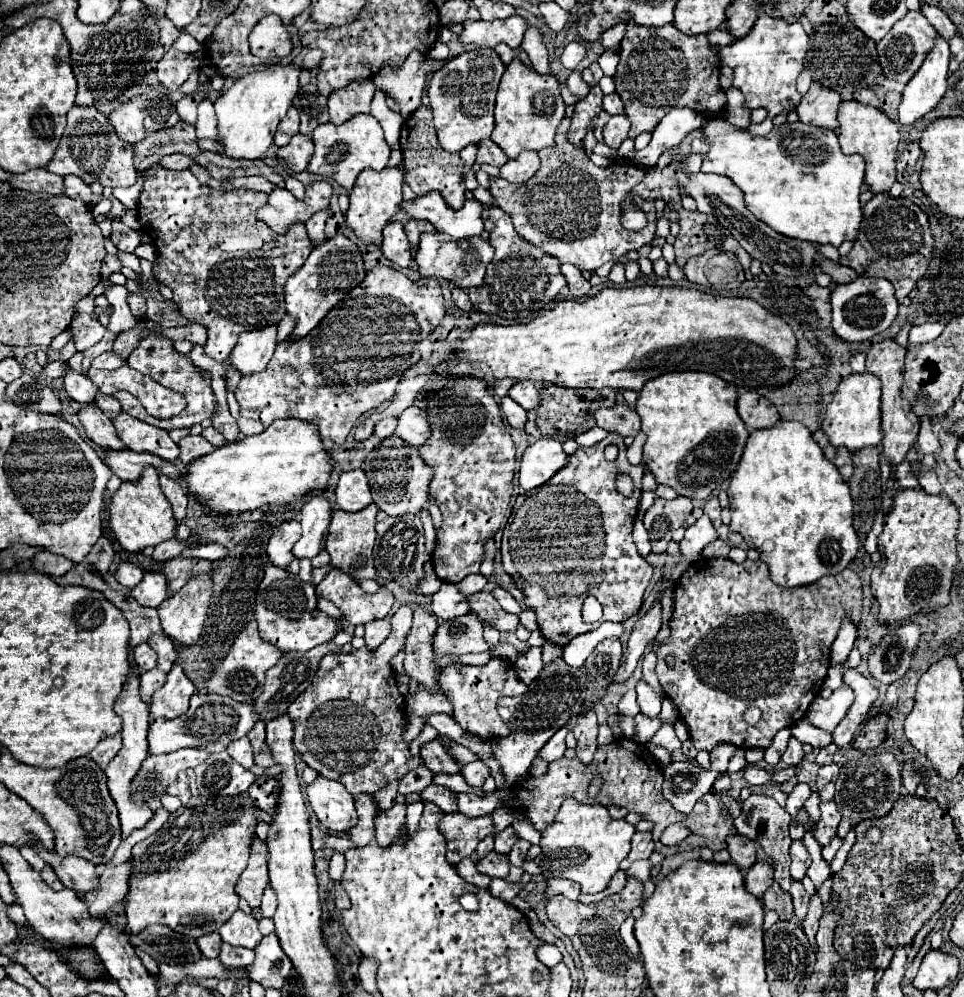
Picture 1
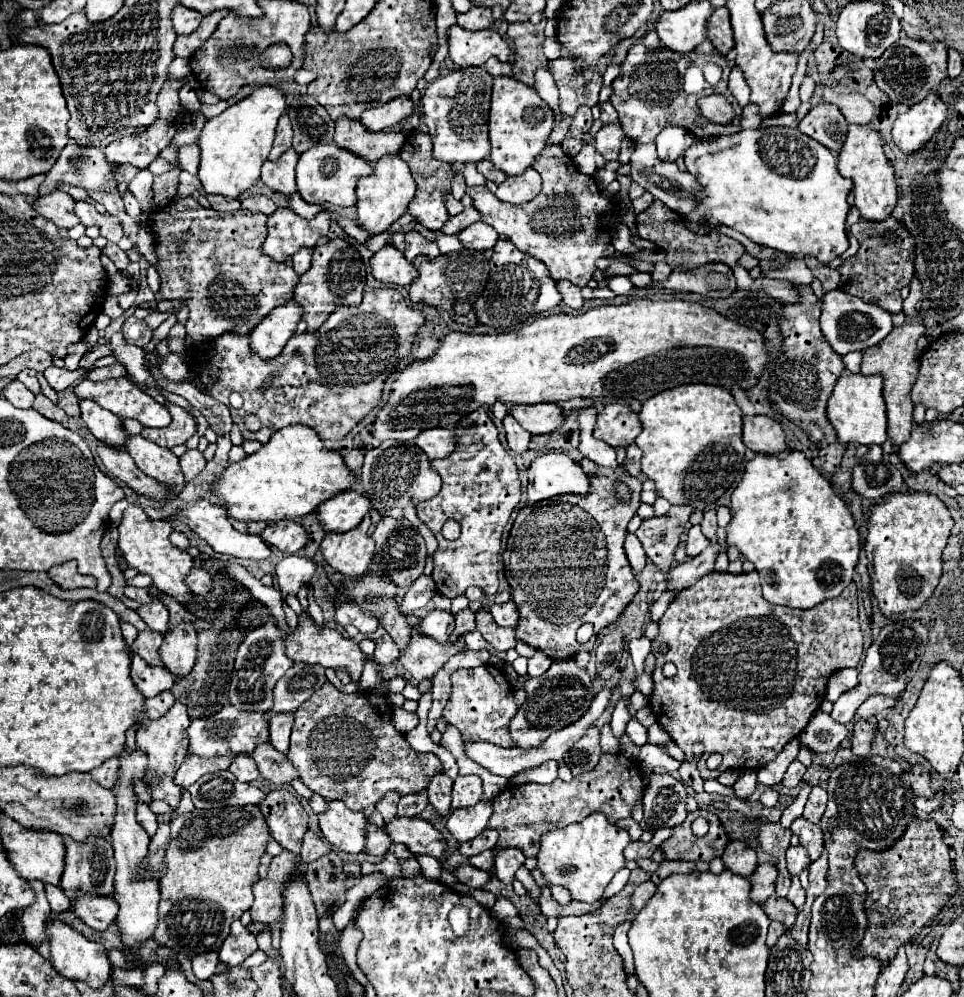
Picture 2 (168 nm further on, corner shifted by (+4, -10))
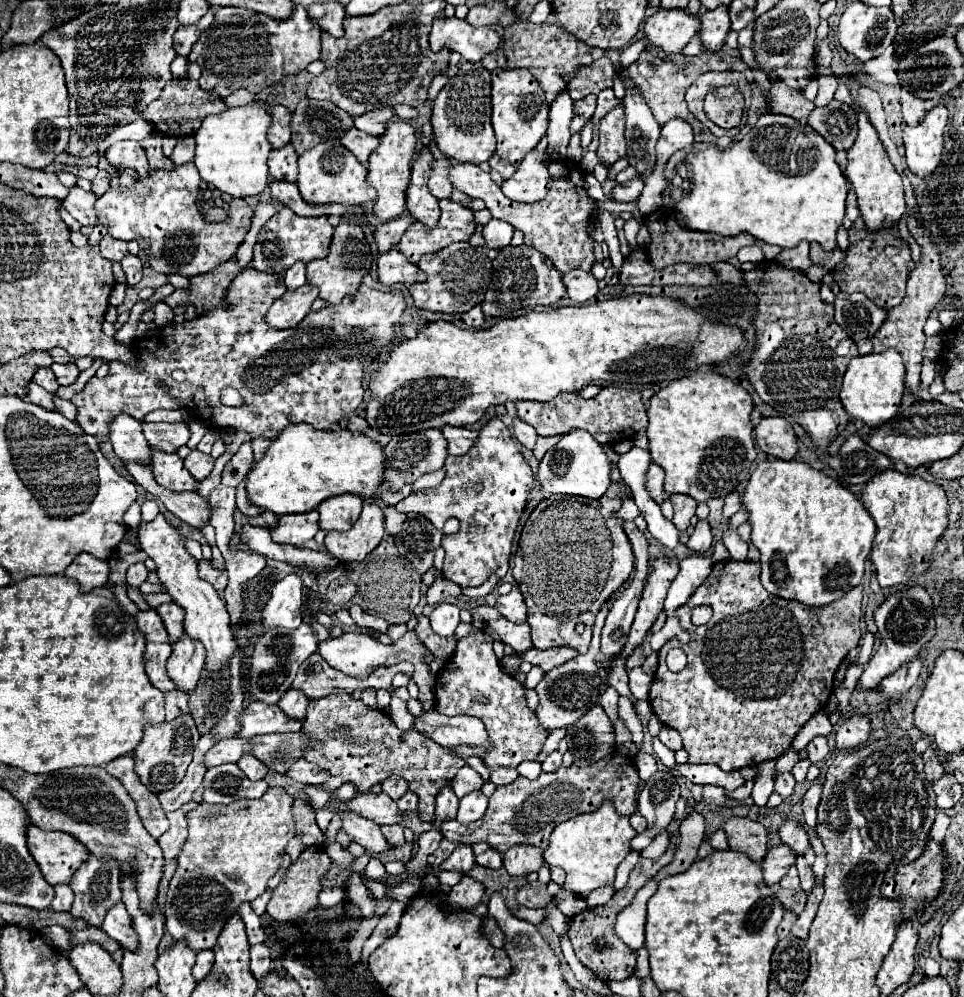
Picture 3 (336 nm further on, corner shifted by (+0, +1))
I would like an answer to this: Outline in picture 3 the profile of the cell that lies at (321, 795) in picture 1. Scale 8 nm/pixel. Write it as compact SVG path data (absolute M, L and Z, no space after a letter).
M341 814L343 818L343 830L349 834L349 838L357 844L361 844L367 852L379 854L389 850L389 842L381 834L379 824L361 818L359 814Z

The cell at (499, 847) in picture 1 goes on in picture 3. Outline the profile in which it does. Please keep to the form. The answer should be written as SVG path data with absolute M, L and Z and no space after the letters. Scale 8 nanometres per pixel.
M519 844L503 854L503 866L511 876L531 874L543 866L543 852L539 848Z

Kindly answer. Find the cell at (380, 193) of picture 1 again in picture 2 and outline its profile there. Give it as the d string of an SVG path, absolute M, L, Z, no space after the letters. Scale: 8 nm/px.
M381 157L375 163L375 171L369 177L361 177L357 183L357 219L359 227L365 229L371 237L389 229L405 211L415 193L415 181L409 167L401 157Z

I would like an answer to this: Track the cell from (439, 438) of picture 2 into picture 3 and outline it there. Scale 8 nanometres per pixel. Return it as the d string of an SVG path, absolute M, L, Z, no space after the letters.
M447 426L443 428L443 434L449 442L449 454L453 456L463 456L469 452L469 448L473 446L473 442L477 440L477 432L469 430L469 428L453 428Z

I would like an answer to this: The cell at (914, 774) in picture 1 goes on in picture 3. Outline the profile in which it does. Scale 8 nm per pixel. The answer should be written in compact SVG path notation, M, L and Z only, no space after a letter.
M927 748L927 752L923 752L923 762L925 762L925 776L931 782L939 780L945 774L945 770L941 766L941 760L939 760L939 756L937 756L937 752L933 748Z

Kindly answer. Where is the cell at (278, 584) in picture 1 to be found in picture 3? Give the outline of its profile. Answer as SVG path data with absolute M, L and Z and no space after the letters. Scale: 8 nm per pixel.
M409 630L401 640L397 640L393 646L385 646L381 644L379 640L375 640L373 636L369 634L359 634L359 632L349 632L349 634L343 634L341 638L331 638L327 642L321 642L319 644L319 654L325 658L325 662L329 666L333 666L335 670L341 670L345 674L353 674L355 678L367 678L371 674L371 670L379 668L379 666L393 666L393 662L411 662L415 666L415 674L413 674L413 680L417 682L419 686L419 702L423 706L423 710L431 710L433 704L435 704L435 694L433 694L433 686L435 682L429 682L429 668L427 664L423 662L423 656L427 654L429 650L417 640L417 634L413 630Z

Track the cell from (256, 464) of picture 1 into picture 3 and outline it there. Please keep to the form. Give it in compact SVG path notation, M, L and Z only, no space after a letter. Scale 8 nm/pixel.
M293 424L287 426L267 448L265 456L253 464L251 472L247 474L247 492L249 500L265 510L271 510L277 516L283 514L305 514L309 510L315 510L323 500L339 494L357 494L361 498L373 498L379 490L379 486L385 480L385 454L383 446L363 432L351 432L351 430L337 430L337 432L325 432L315 430L307 424Z

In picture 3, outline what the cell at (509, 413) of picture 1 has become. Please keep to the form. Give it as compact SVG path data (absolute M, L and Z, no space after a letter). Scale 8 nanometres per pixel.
M515 418L515 422L513 422L513 430L515 430L517 440L519 440L527 450L533 450L535 442L537 442L537 432L535 432L529 424L521 422L519 418Z

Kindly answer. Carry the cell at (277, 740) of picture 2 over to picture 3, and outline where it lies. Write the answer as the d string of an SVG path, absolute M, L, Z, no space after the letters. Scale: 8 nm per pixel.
M287 690L281 700L277 702L277 706L285 712L285 714L291 714L293 718L303 718L305 712L307 712L307 706L309 706L309 698L307 694L303 694L301 690Z

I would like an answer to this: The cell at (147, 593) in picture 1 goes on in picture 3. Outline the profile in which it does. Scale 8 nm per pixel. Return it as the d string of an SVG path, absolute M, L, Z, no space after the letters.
M175 602L169 604L161 604L157 608L157 612L161 614L165 626L167 626L167 634L169 634L169 642L175 644L181 636L183 636L183 620L185 620L185 610L181 610Z

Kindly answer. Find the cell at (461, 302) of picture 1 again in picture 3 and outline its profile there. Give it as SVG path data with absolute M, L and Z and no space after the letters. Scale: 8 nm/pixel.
M479 306L471 308L469 312L465 312L465 314L461 316L461 320L463 320L467 326L471 326L471 328L483 328L483 324L485 324L485 316L483 316L483 312L481 312Z

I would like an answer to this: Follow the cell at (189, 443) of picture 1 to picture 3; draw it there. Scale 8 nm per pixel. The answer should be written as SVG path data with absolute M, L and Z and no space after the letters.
M191 450L189 456L185 458L185 468L191 472L195 480L205 480L209 472L213 470L213 458L209 454L203 454L199 450Z

